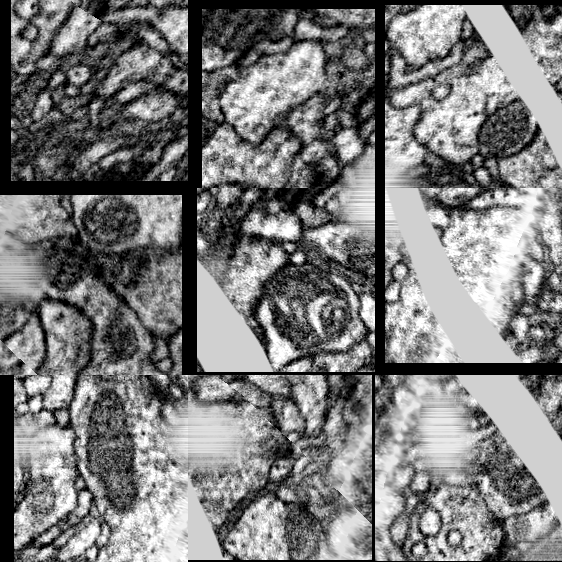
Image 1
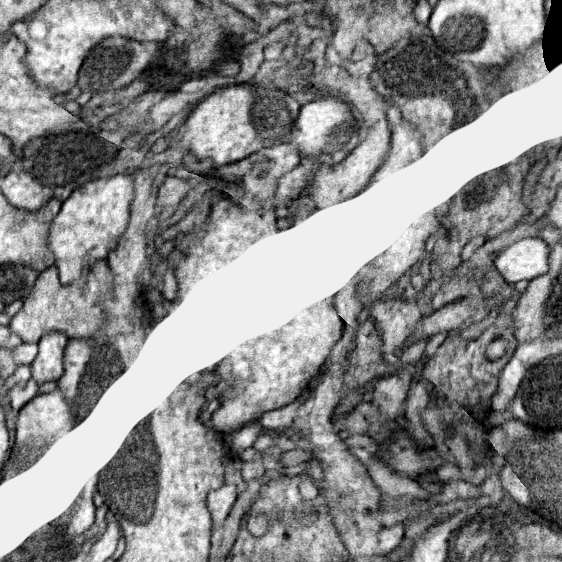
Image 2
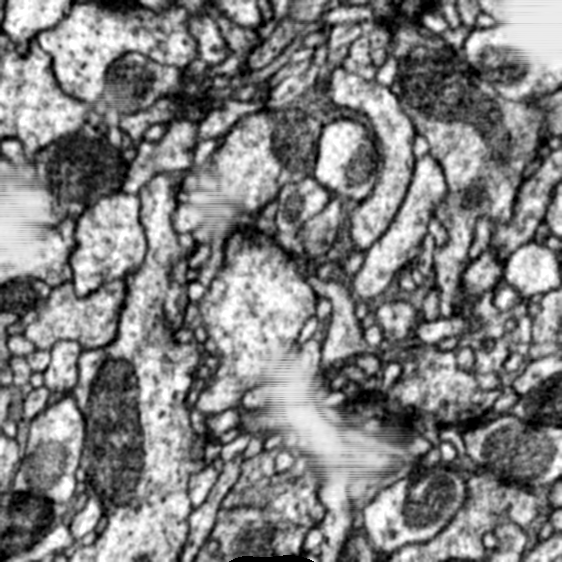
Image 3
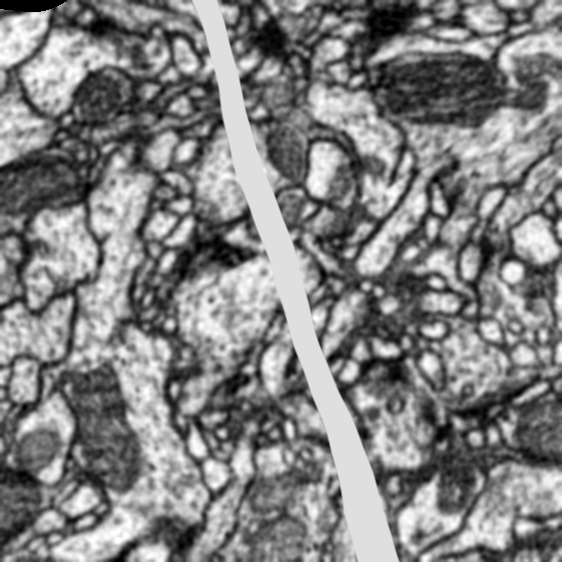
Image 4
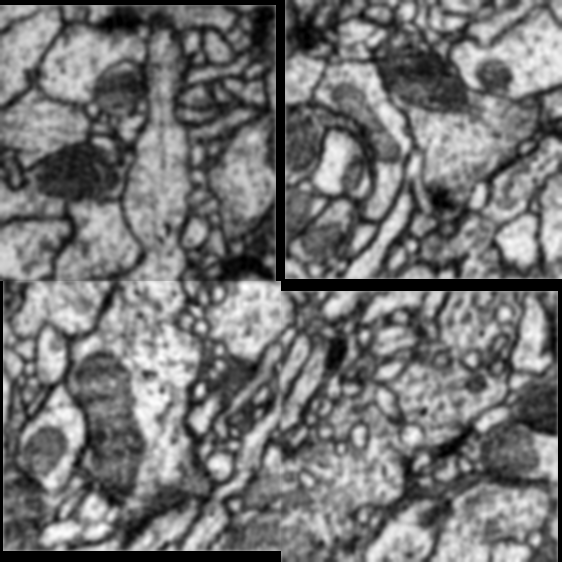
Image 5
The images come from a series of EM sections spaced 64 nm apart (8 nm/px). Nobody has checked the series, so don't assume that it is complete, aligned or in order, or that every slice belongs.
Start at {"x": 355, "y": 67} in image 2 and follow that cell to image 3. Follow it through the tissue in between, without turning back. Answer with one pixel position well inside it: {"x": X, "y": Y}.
{"x": 386, "y": 75}

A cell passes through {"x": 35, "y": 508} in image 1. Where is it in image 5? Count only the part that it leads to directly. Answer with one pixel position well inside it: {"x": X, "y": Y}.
{"x": 48, "y": 447}

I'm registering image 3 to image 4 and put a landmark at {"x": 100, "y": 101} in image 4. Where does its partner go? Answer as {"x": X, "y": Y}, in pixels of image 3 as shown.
{"x": 129, "y": 84}

